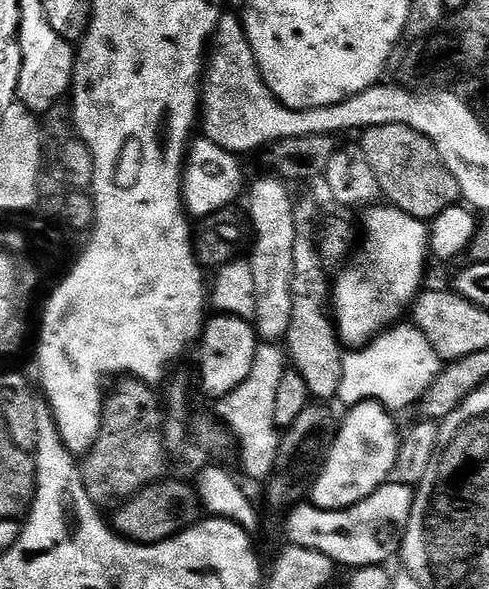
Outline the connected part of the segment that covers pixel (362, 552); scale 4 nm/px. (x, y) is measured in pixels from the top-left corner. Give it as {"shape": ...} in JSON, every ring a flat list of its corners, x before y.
{"shape":[[389,482,378,490,374,490,374,494,370,494,362,502,349,508,326,510,316,507,311,502,298,504,287,513,288,521,284,524,284,532,288,535,287,543,289,545,297,544,306,550,318,550,318,554,326,554,326,558,330,558,333,565,345,564,348,570,387,565,389,563,387,560,391,556,393,559,399,553,400,544,404,541,404,531,410,522,412,513,413,495,413,485]]}

